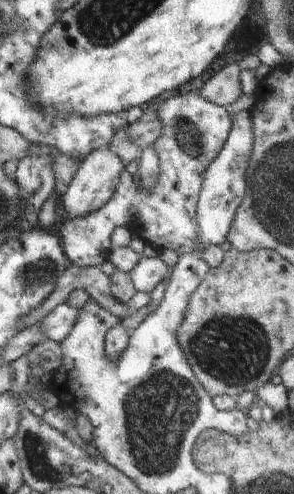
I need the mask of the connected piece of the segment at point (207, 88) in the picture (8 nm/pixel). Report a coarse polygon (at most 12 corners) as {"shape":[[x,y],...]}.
{"shape":[[239,65],[223,68],[199,92],[229,108],[242,95]]}

